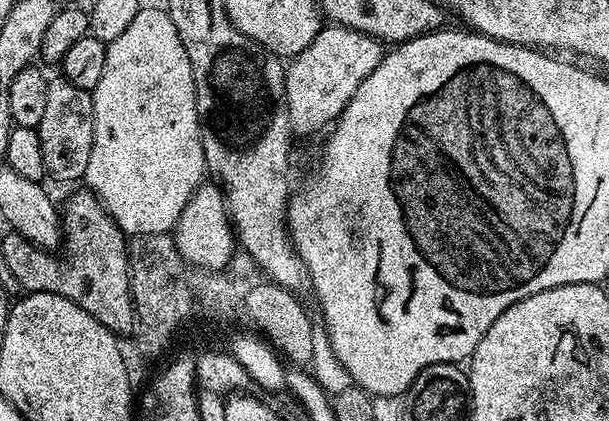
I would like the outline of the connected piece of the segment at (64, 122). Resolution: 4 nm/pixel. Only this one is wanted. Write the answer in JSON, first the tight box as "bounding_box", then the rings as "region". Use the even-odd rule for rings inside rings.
{"bounding_box":[37,76,95,182],"region":[[[62,76],[52,77],[47,84],[48,103],[37,129],[47,176],[57,182],[81,180],[88,173],[89,156],[95,140],[93,94],[86,88],[73,86]]]}

